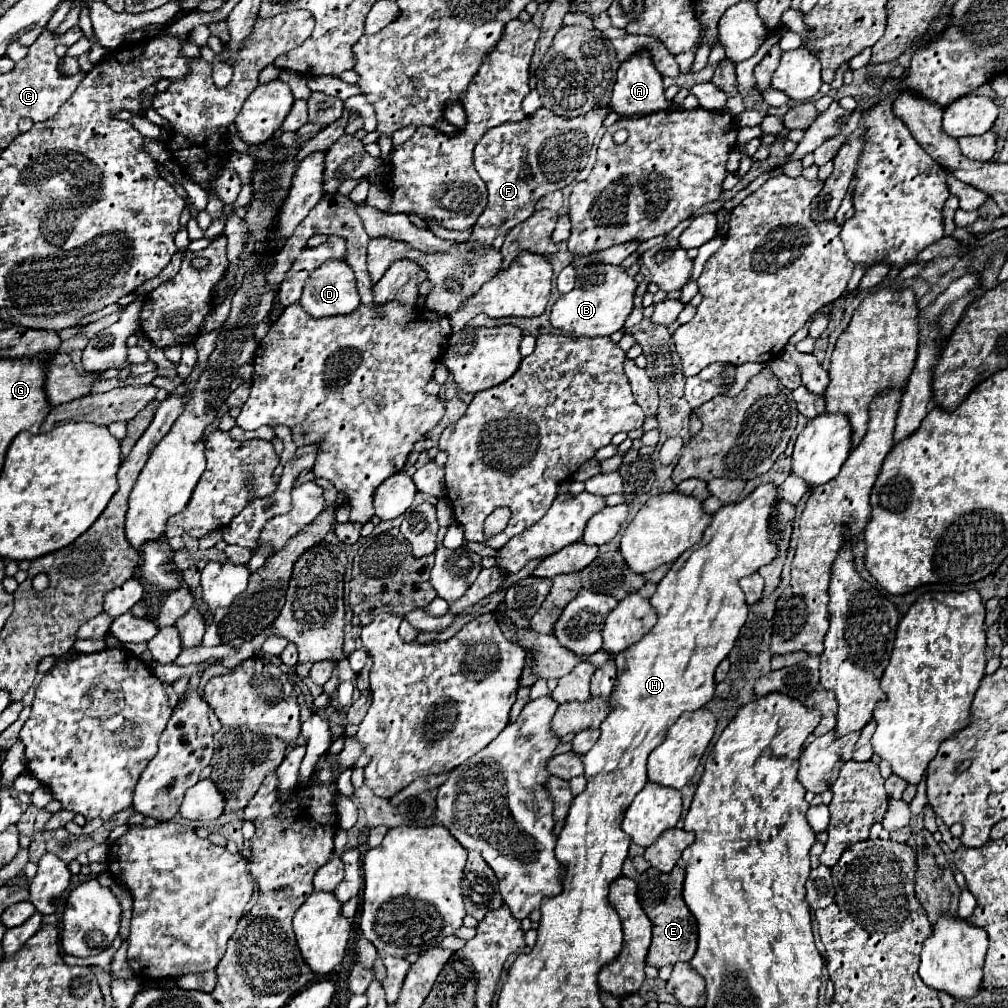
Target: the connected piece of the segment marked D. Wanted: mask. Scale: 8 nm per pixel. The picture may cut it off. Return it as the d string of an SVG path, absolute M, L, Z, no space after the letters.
M324 262L304 284L302 308L314 318L348 316L360 306L354 272L346 262Z

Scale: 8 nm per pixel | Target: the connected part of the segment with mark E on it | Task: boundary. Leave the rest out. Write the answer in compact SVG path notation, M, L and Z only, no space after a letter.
M676 866L672 872L664 874L654 868L648 868L638 878L638 900L652 922L652 944L646 956L646 964L654 968L662 968L676 962L686 962L696 952L696 920L686 908L682 900L682 882L684 882L684 868Z

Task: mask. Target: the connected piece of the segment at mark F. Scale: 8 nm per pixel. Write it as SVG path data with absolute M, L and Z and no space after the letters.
M538 108L520 122L508 122L488 130L474 148L474 166L488 186L488 204L466 242L482 244L488 250L496 236L508 234L516 224L530 218L534 204L544 194L572 184L588 162L594 136L606 114L606 108L600 108L566 120L548 108Z

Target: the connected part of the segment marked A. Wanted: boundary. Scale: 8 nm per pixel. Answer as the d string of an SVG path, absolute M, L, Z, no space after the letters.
M638 50L632 56L628 56L624 62L620 62L610 106L620 116L628 116L628 114L650 114L650 112L658 112L658 110L668 108L668 100L664 98L662 76L658 74L656 66L652 64L652 54L648 50Z

